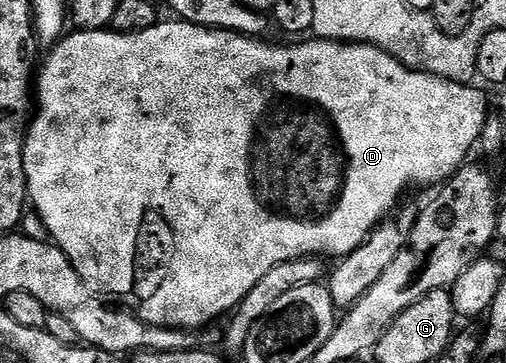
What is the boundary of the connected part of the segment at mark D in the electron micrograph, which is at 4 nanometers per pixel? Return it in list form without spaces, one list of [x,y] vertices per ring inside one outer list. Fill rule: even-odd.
[[[158,21],[150,29],[142,29],[142,33],[118,33],[111,29],[102,31],[81,31],[79,29],[65,34],[64,38],[47,52],[44,64],[39,64],[38,74],[34,79],[34,114],[28,129],[28,136],[24,138],[24,164],[26,165],[26,181],[28,182],[28,198],[31,206],[36,206],[44,227],[49,231],[51,242],[66,253],[66,257],[74,265],[78,277],[93,293],[101,297],[113,295],[116,299],[125,299],[127,306],[135,314],[140,316],[143,323],[149,323],[155,327],[179,327],[181,329],[197,329],[204,327],[207,323],[215,321],[219,315],[227,316],[235,311],[237,305],[274,269],[274,265],[282,265],[286,261],[295,259],[306,259],[309,257],[343,257],[348,255],[371,233],[378,224],[383,223],[397,210],[401,202],[400,194],[407,187],[428,187],[431,183],[439,184],[447,181],[465,166],[468,154],[479,144],[484,122],[488,119],[490,108],[488,99],[476,88],[476,85],[465,85],[455,83],[449,79],[443,79],[437,75],[428,75],[425,71],[413,71],[412,68],[400,63],[391,55],[377,47],[371,47],[368,43],[335,43],[332,39],[309,38],[307,41],[292,41],[289,47],[279,47],[276,43],[263,43],[265,40],[251,35],[240,35],[236,31],[215,31],[209,27],[199,27],[193,23],[183,21],[172,21],[176,23],[164,23]]]

